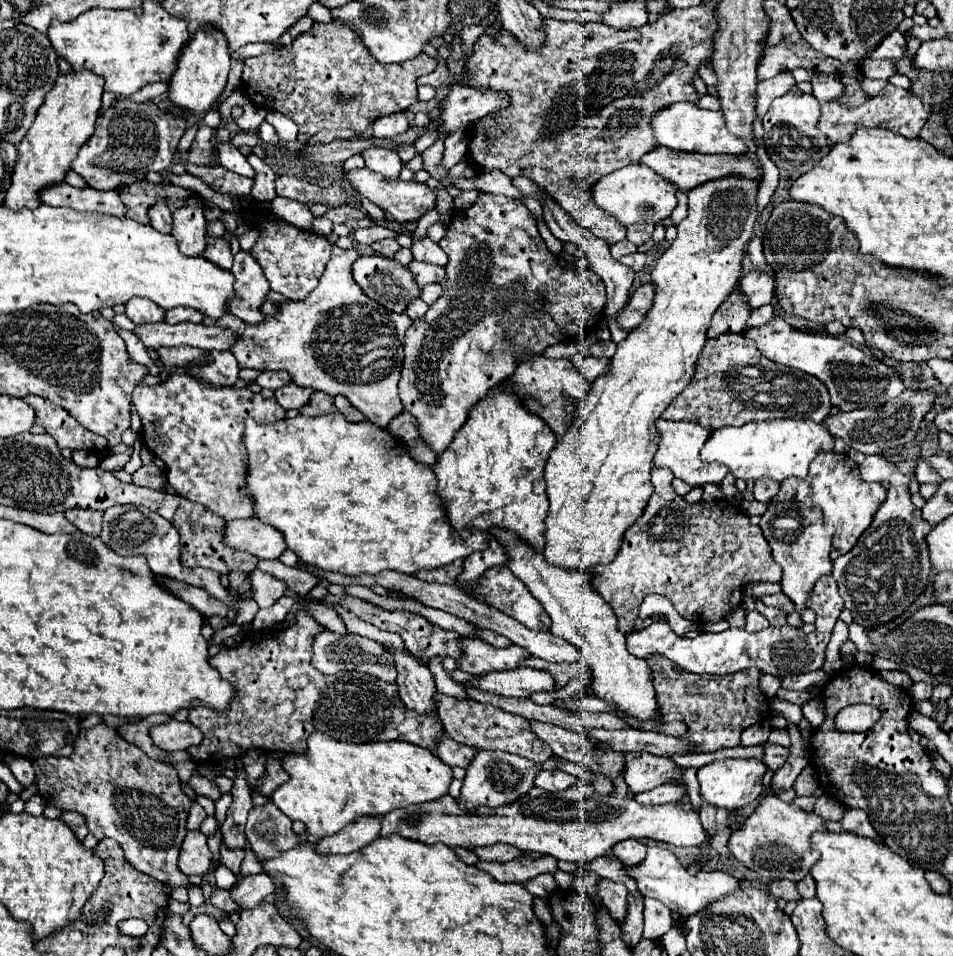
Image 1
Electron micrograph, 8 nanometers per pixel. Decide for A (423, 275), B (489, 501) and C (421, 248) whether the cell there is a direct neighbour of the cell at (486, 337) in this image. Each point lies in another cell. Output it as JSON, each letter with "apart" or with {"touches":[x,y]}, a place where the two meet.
{"A":{"touches":[445,275]},"B":{"touches":[467,415]},"C":{"touches":[444,252]}}

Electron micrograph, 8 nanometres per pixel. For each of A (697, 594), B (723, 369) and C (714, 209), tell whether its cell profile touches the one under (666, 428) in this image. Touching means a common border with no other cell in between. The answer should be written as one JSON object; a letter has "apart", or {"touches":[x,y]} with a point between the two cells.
{"A":{"touches":[665,467]},"B":{"touches":[689,421]},"C":{"touches":[657,440]}}

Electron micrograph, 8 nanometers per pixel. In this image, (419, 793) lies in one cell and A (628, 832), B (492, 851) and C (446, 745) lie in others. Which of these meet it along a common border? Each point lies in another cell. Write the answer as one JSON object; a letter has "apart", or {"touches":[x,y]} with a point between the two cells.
{"A":{"touches":[412,804]},"B":"apart","C":{"touches":[442,760]}}

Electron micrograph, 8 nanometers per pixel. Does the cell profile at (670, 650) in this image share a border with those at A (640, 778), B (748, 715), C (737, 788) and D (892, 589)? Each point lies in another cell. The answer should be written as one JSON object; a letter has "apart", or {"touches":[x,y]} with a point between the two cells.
{"A":"apart","B":{"touches":[698,673]},"C":"apart","D":{"touches":[838,589]}}

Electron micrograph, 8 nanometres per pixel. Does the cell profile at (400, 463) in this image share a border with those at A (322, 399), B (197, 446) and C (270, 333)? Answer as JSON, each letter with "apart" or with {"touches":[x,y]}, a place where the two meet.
{"A":{"touches":[317,415]},"B":{"touches":[246,456]},"C":{"touches":[376,424]}}

